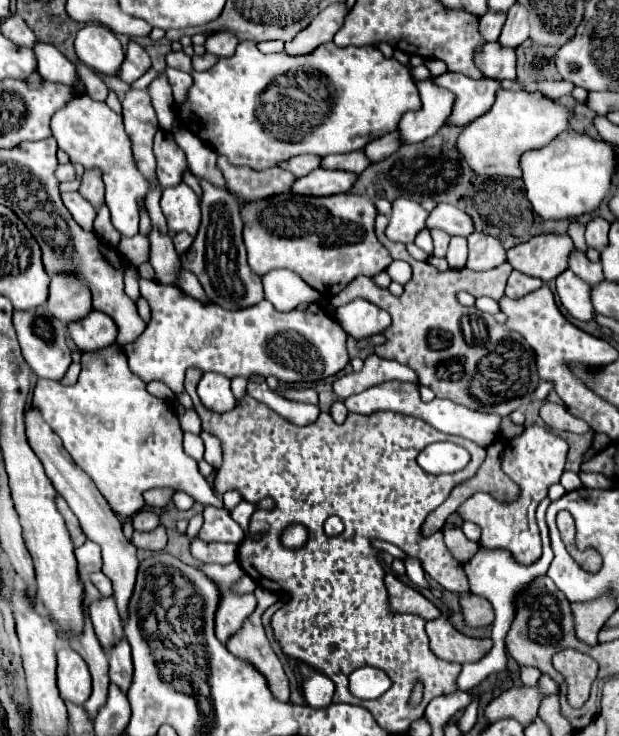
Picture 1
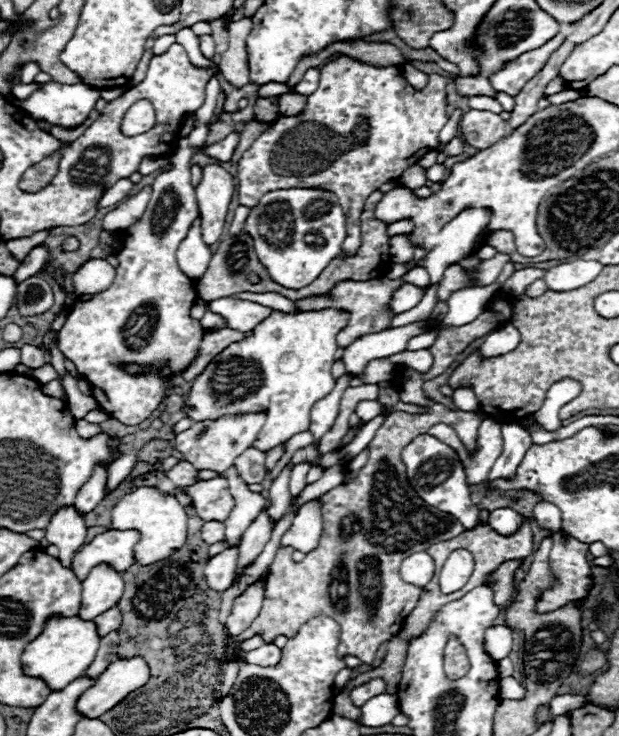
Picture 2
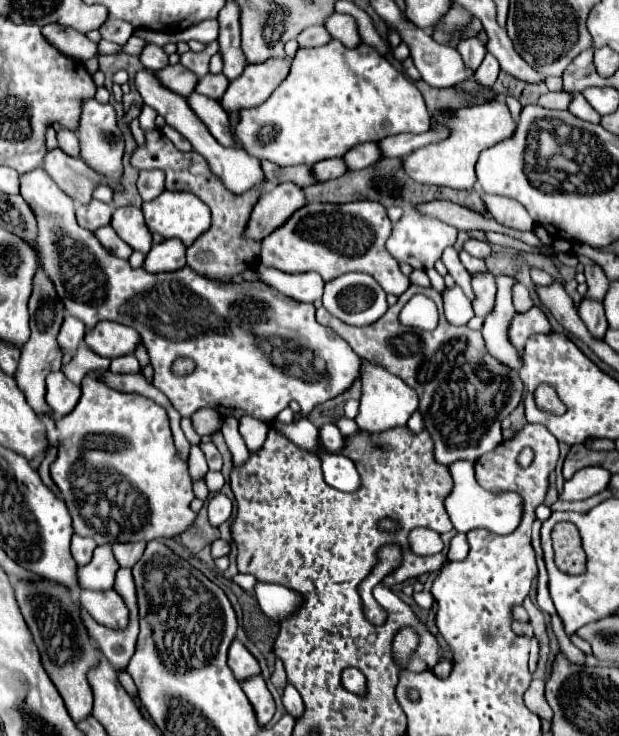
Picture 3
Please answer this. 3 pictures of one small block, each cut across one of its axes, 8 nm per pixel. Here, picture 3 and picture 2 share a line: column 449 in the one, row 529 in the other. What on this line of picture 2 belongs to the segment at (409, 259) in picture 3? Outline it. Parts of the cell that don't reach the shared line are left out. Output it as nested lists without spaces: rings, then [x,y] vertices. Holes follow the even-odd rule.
[[[234,466],[224,476],[228,478],[230,494],[234,496],[234,512],[230,512],[230,516],[224,520],[224,542],[228,548],[232,548],[240,544],[246,528],[262,514],[266,508],[266,498],[248,490],[248,484],[238,476]]]

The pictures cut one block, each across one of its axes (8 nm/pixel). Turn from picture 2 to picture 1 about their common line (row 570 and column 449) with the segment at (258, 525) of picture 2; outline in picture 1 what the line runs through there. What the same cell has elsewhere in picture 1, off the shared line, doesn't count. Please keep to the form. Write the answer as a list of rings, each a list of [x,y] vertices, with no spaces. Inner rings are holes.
[[[430,230],[430,234],[432,234],[432,240],[434,240],[434,256],[438,256],[438,258],[444,258],[446,256],[446,250],[448,250],[448,242],[450,242],[450,236],[448,234],[444,234],[442,230]]]

